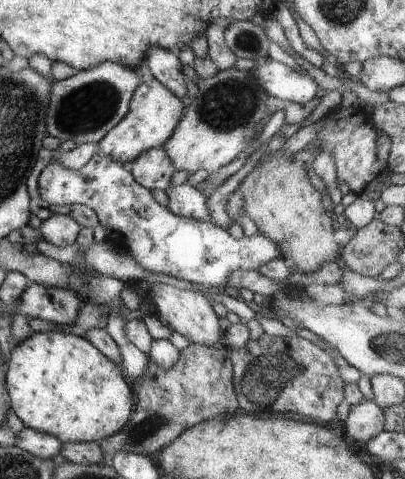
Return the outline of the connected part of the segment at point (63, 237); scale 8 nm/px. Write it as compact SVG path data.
M53 214L53 216L41 222L38 231L47 242L63 247L75 244L81 228L83 227L79 226L71 216Z

